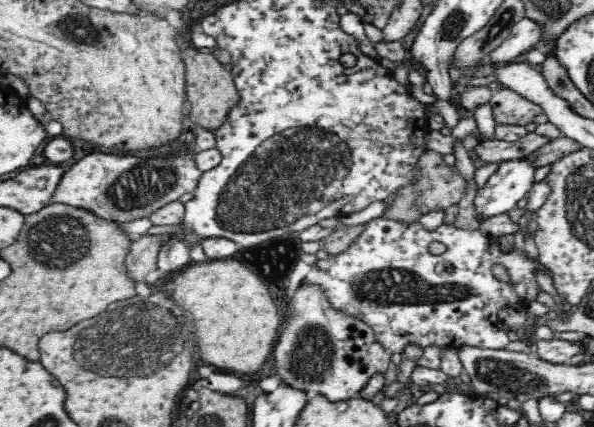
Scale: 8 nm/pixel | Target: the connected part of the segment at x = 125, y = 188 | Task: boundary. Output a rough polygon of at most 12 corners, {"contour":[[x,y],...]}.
{"contour":[[95,150],[53,203],[129,222],[193,193],[195,154]]}

